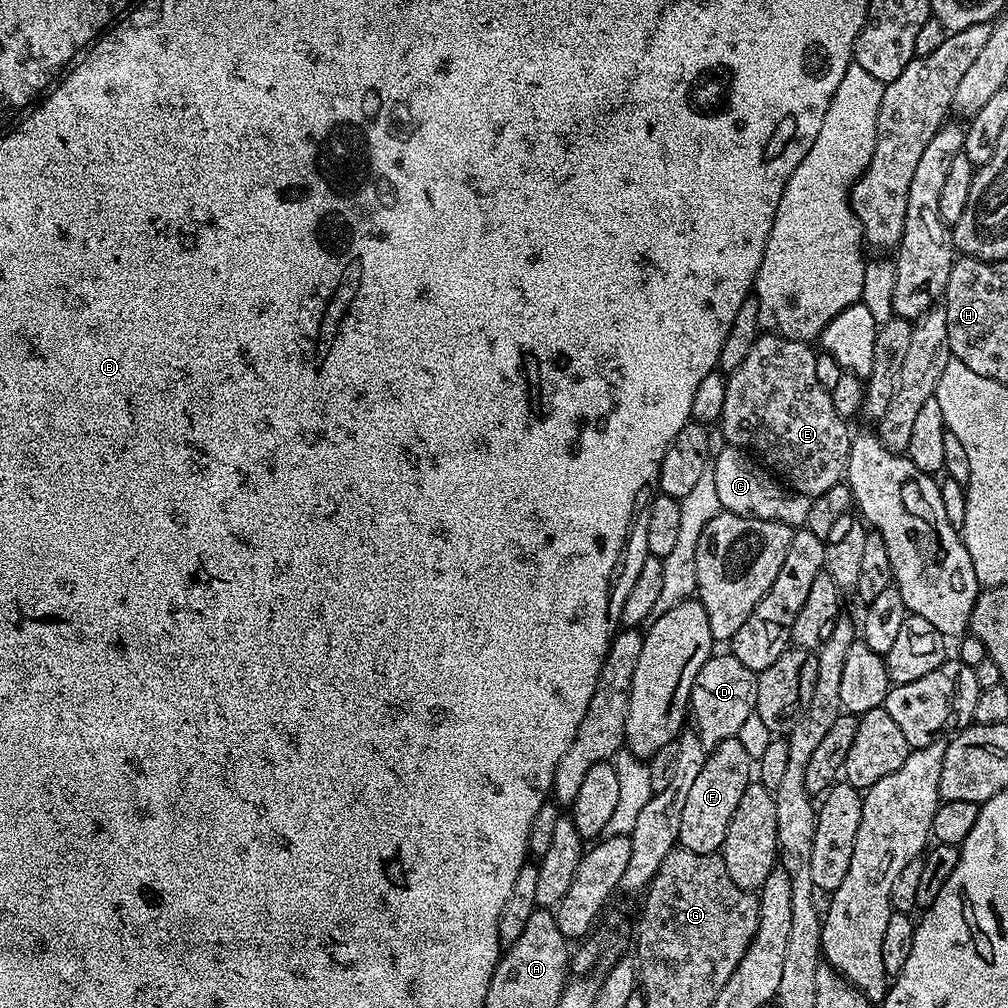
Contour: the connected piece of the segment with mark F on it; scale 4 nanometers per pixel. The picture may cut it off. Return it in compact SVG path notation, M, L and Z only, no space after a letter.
M731 736L718 742L715 748L705 755L702 770L694 781L686 806L682 809L682 822L678 825L678 844L694 854L719 853L724 846L726 830L730 830L730 818L742 799L742 790L754 776L754 756L748 753L743 739Z

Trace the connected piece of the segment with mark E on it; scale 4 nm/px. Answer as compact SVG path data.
M775 334L757 336L742 366L727 373L726 402L722 406L718 430L724 436L725 445L742 448L759 458L791 491L811 498L826 494L830 486L845 479L853 437L848 436L849 421L834 410L831 391L818 382L815 374L817 353L808 348L811 347L802 340Z

